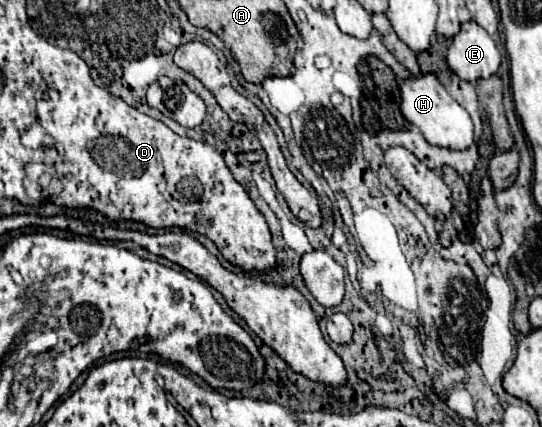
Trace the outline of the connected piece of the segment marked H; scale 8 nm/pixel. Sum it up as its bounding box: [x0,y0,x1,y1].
[400,73,472,149]

